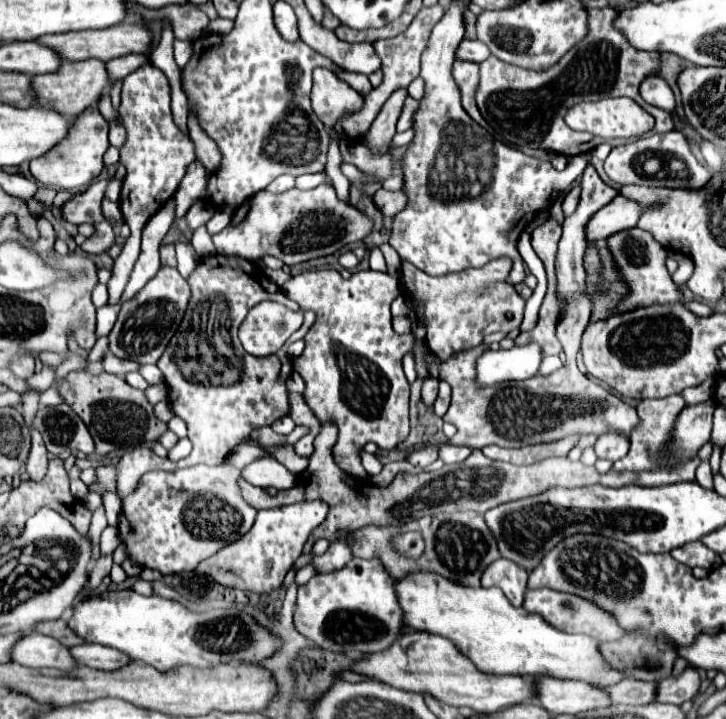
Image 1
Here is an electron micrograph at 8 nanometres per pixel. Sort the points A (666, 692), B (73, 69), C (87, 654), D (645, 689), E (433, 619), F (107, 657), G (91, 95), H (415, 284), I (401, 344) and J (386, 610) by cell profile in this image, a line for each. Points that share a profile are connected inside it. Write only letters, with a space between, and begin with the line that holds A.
A
B G
C F
D
E
H
I
J

